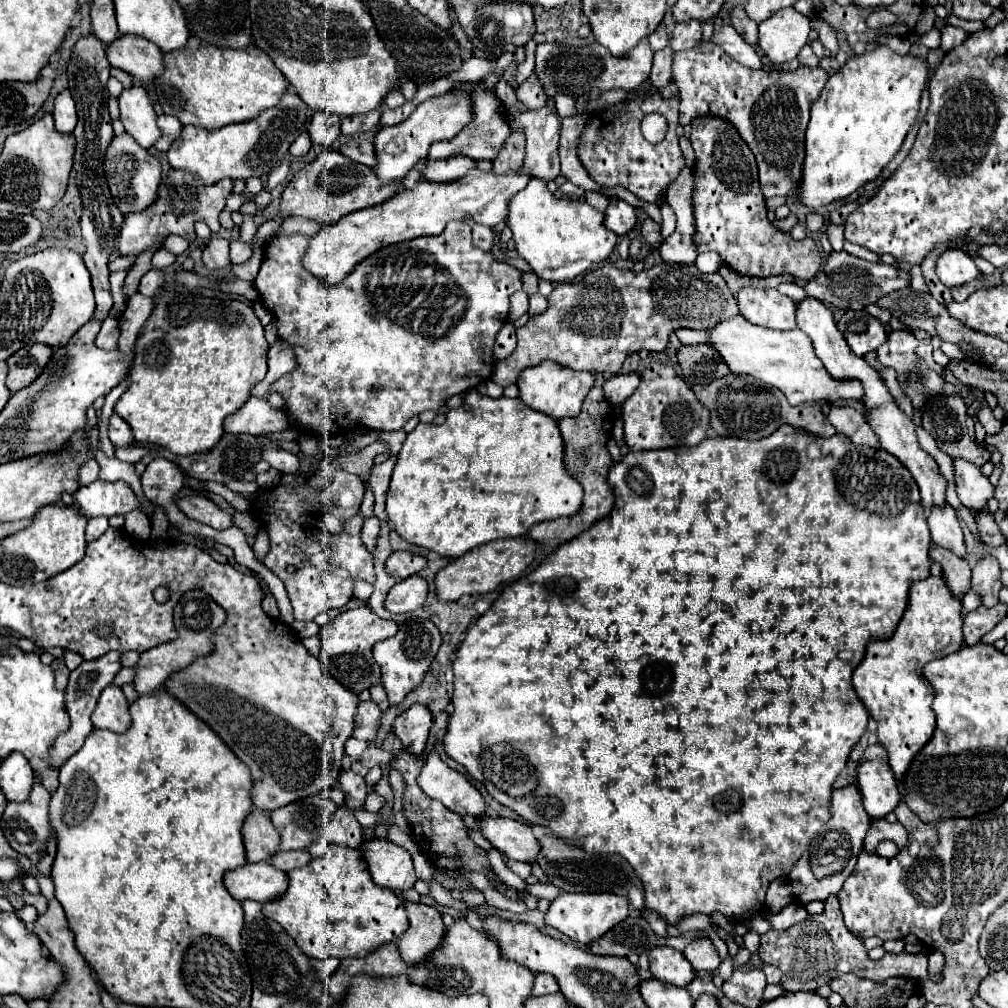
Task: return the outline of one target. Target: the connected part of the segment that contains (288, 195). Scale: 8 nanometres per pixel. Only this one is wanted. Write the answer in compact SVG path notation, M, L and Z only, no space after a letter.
M327 148L315 158L315 162L307 164L293 176L281 198L281 216L291 214L319 222L337 222L355 210L383 204L397 190L399 186L395 186L395 182L379 182L373 168L345 158L339 150Z

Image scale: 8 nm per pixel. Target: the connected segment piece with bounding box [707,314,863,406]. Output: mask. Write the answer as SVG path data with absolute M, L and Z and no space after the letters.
M735 314L709 330L707 344L721 354L723 362L729 366L733 374L749 374L757 380L767 382L769 386L779 388L793 406L807 400L833 402L837 398L855 400L863 396L863 386L859 382L851 382L851 380L837 382L827 374L823 362L819 362L813 350L811 338L807 338L807 334L799 332L797 328L791 332L769 330L769 328L753 326L743 316Z

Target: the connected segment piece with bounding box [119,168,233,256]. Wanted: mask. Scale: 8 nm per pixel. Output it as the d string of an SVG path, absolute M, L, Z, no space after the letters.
M171 168L169 174L163 178L159 186L159 198L155 206L149 206L147 210L135 212L135 214L125 214L123 220L123 230L119 234L119 250L123 256L127 254L139 254L151 244L159 242L167 234L179 234L185 240L193 242L195 240L195 222L201 220L205 222L211 232L219 232L219 212L223 210L229 194L233 190L233 180L225 178L223 182L217 182L215 186L203 186L195 178L195 174L183 174L183 170Z

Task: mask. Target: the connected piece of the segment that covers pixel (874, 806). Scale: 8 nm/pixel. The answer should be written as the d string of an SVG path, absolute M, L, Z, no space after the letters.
M871 744L865 750L857 770L857 786L863 796L863 806L871 818L885 818L899 804L899 786L891 774L883 744Z

